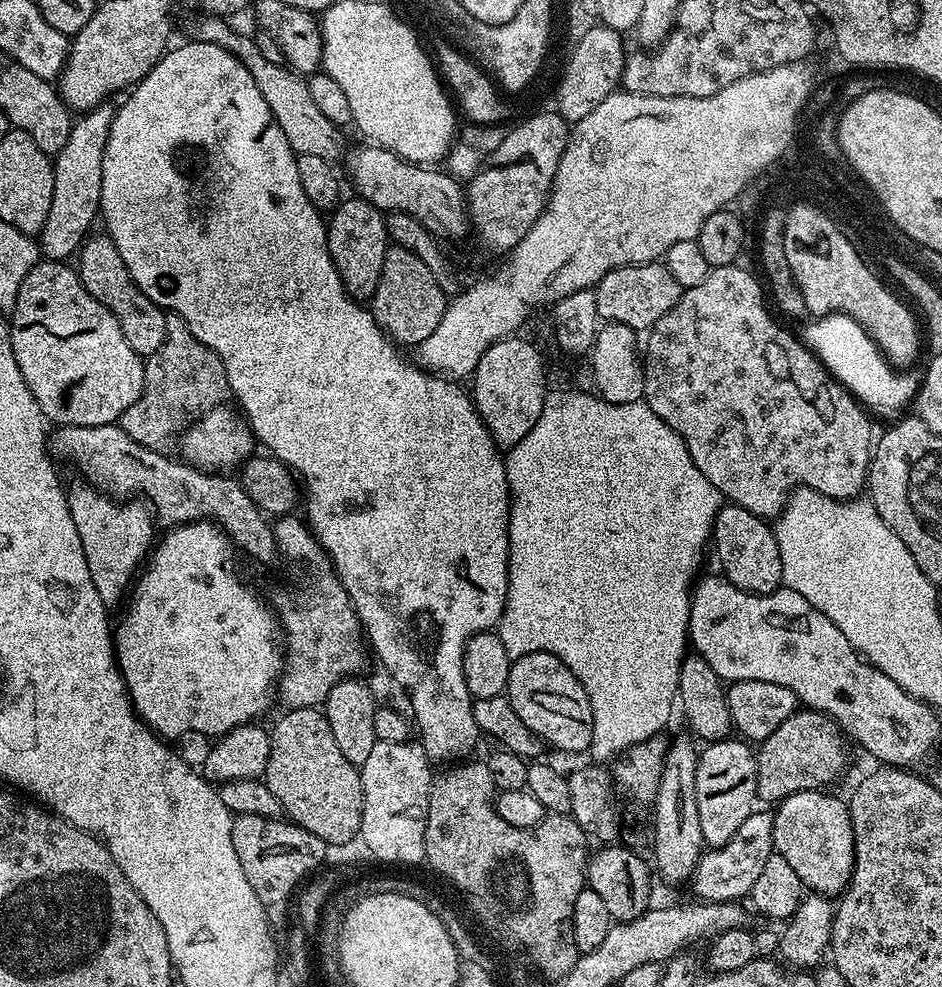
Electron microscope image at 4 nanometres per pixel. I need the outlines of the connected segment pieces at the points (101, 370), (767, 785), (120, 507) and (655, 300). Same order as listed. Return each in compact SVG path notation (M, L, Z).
M44 258L30 270L30 274L26 274L10 314L10 331L18 370L22 370L30 394L34 394L42 414L51 423L53 420L53 425L89 428L117 423L123 412L134 406L142 394L144 360L130 350L130 342L122 338L118 318L88 293L86 286L82 286L79 272L67 263Z
M797 710L770 734L770 738L759 741L756 752L756 799L775 806L790 794L795 792L810 792L824 790L832 784L848 768L848 744L849 737L843 728L831 720L824 712L811 710Z
M87 482L79 483L69 483L66 488L74 530L78 530L78 538L82 538L86 566L90 566L90 578L94 582L94 590L98 590L98 598L102 598L105 606L113 606L120 599L125 599L134 577L141 571L153 547L154 516L147 503L121 502Z
M653 262L628 264L624 268L610 270L610 274L596 283L594 291L601 321L647 330L654 322L658 322L658 318L662 318L662 314L666 314L666 310L680 301L682 289L663 262Z

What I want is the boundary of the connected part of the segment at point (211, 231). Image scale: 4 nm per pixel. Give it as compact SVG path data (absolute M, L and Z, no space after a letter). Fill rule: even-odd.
M199 42L191 43L184 44L181 48L173 47L171 50L165 52L162 59L152 67L147 76L131 89L130 95L132 97L121 108L117 107L115 109L112 117L112 125L110 126L110 134L106 138L106 150L102 154L102 194L100 195L100 211L98 216L102 224L104 220L103 231L114 242L118 254L122 254L122 262L126 262L126 270L130 270L130 278L134 278L134 282L142 290L142 294L146 294L146 298L153 300L159 308L181 316L184 320L184 325L190 330L190 334L194 334L194 338L198 338L198 342L210 346L210 350L214 350L214 354L218 354L218 358L224 360L224 369L228 375L228 386L231 395L234 397L234 400L236 396L237 402L235 401L235 403L238 405L239 411L242 413L244 419L251 426L253 437L259 443L261 440L268 447L265 449L271 455L275 456L276 459L282 461L287 468L291 468L293 473L302 481L303 491L304 488L308 491L308 516L306 515L306 523L311 528L312 535L319 540L324 551L327 552L328 559L331 560L333 569L340 578L341 586L348 591L348 596L356 608L356 616L360 620L360 627L364 630L367 643L370 645L375 659L376 656L380 659L381 666L392 675L392 680L398 687L405 688L408 691L408 696L412 699L412 712L410 711L410 716L414 721L415 727L416 724L420 727L418 742L426 750L429 761L467 761L471 757L468 755L475 750L476 743L482 740L482 733L478 722L474 722L474 710L472 709L472 701L474 698L468 693L468 683L464 677L464 647L468 644L468 638L470 636L477 636L479 632L495 629L499 625L502 614L504 613L504 607L506 606L506 598L508 597L508 506L510 497L508 494L508 483L506 482L504 456L502 455L501 449L494 442L490 430L482 422L476 405L472 403L471 395L465 389L463 392L456 385L459 383L455 379L443 374L433 374L417 366L411 359L408 361L400 353L403 351L393 341L389 340L385 336L384 331L377 326L371 311L353 300L345 290L342 278L330 258L325 217L322 215L321 209L314 207L310 202L310 198L306 198L306 190L302 190L302 178L298 178L298 166L296 165L297 155L292 151L290 142L286 142L286 134L282 134L280 128L273 126L270 106L266 106L266 98L262 98L262 93L259 92L258 85L254 83L254 78L250 78L250 70L246 70L246 66L237 56L230 54L226 50L222 50L222 46L218 46L217 44L201 44Z

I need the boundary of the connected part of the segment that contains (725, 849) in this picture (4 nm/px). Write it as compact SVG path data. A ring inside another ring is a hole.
M753 810L750 818L738 826L734 838L726 842L721 848L708 848L700 857L696 873L691 878L690 888L697 892L701 901L713 900L724 902L726 900L743 901L749 895L758 879L758 873L766 867L766 858L774 854L772 843L774 842L773 813Z

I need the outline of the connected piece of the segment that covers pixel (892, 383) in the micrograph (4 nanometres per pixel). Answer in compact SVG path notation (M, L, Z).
M826 315L815 317L800 333L800 339L808 349L824 364L824 368L875 419L892 422L905 415L906 409L917 399L923 384L925 369L913 366L907 370L896 369L881 354L880 348L860 323L854 322L848 315Z

